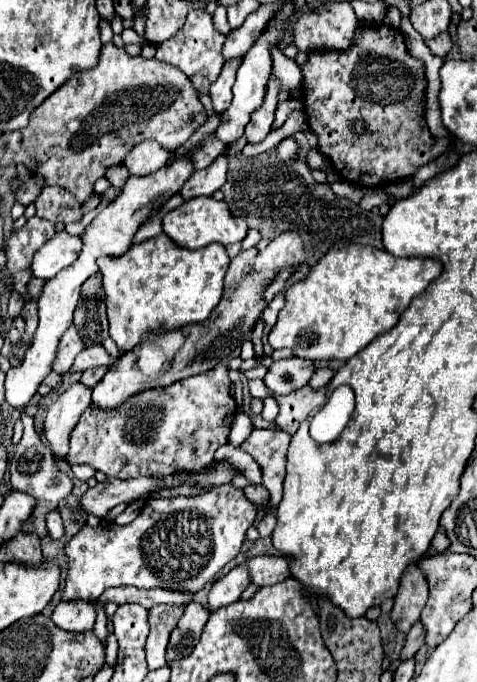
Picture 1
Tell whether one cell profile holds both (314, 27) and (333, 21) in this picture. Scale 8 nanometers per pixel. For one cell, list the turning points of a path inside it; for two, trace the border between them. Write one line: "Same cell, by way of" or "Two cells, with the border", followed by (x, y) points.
Same cell, by way of (327, 15)

